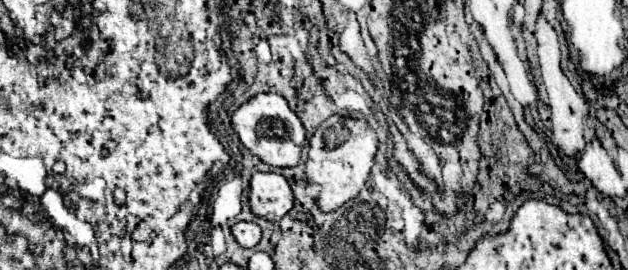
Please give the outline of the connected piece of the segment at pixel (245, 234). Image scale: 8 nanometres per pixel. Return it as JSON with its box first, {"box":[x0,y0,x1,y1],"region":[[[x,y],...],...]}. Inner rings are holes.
{"box":[232,222,262,248],"region":[[[238,222],[232,226],[232,234],[238,240],[240,246],[244,248],[254,248],[260,242],[262,230],[254,222]]]}

